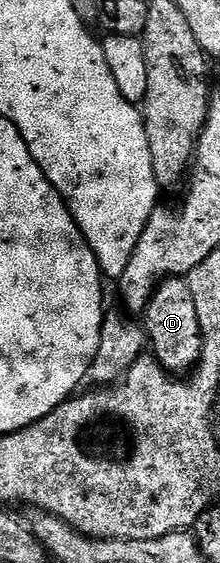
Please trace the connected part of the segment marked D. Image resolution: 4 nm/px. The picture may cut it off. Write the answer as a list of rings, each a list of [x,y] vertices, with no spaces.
[[[167,277],[159,283],[144,314],[144,328],[152,356],[167,373],[186,375],[197,366],[202,358],[202,328],[196,315],[196,299],[190,290],[189,280]]]

